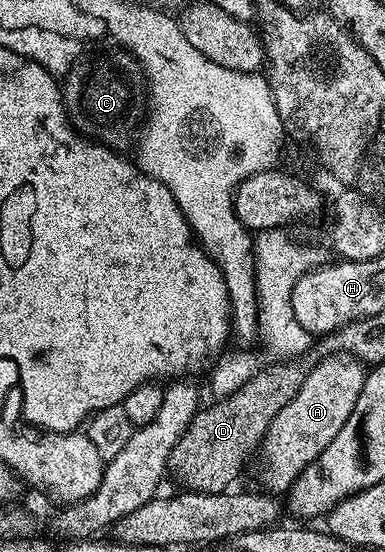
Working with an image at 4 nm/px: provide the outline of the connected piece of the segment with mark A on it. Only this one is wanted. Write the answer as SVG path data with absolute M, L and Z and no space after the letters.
M350 353L329 355L318 360L320 363L308 370L301 389L273 417L269 429L263 434L263 483L270 494L279 497L291 490L291 485L303 470L323 452L325 445L341 433L341 425L349 421L365 378L364 364Z

